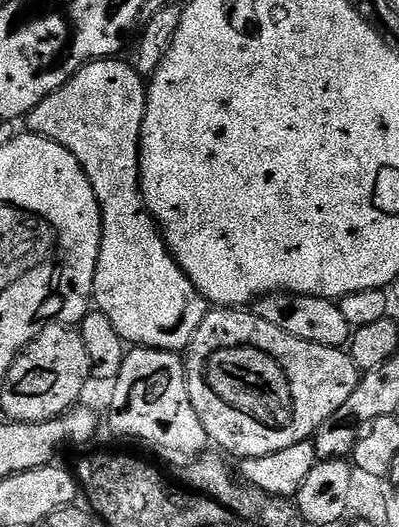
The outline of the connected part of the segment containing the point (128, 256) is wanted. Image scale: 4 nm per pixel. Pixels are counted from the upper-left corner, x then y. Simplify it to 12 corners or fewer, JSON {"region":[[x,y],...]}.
{"region":[[83,65],[28,113],[101,207],[94,308],[179,353],[209,312],[139,190],[144,77]]}

